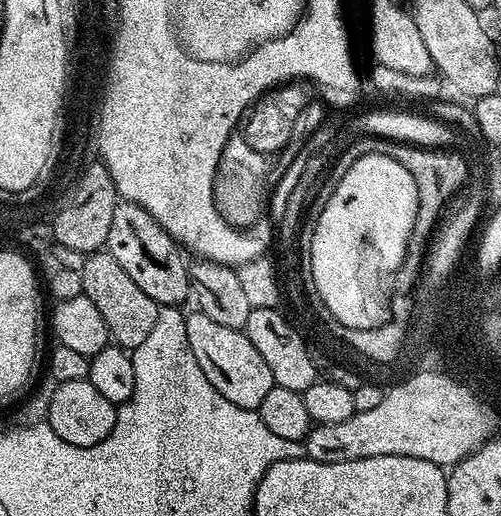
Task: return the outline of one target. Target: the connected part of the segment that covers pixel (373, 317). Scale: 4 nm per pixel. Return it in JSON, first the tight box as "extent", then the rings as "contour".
{"extent":[312,152,418,331],"contour":[[[378,152],[359,155],[358,160],[340,178],[336,190],[327,197],[323,213],[316,222],[316,230],[312,234],[312,278],[316,282],[316,290],[320,290],[320,298],[324,298],[324,306],[332,310],[332,314],[344,326],[356,331],[369,330],[388,323],[392,317],[392,305],[386,296],[378,296],[382,292],[382,264],[391,264],[397,269],[402,264],[406,253],[406,245],[416,232],[418,222],[418,187],[404,170],[401,159],[381,156]]]}

